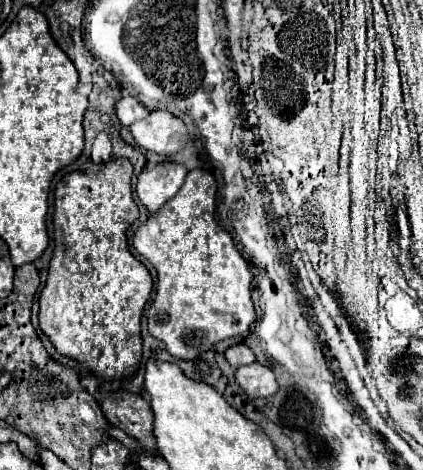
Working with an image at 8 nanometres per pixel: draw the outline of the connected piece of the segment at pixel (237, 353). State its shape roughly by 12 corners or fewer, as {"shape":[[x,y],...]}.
{"shape":[[244,344],[224,352],[234,370],[256,362],[252,350]]}

